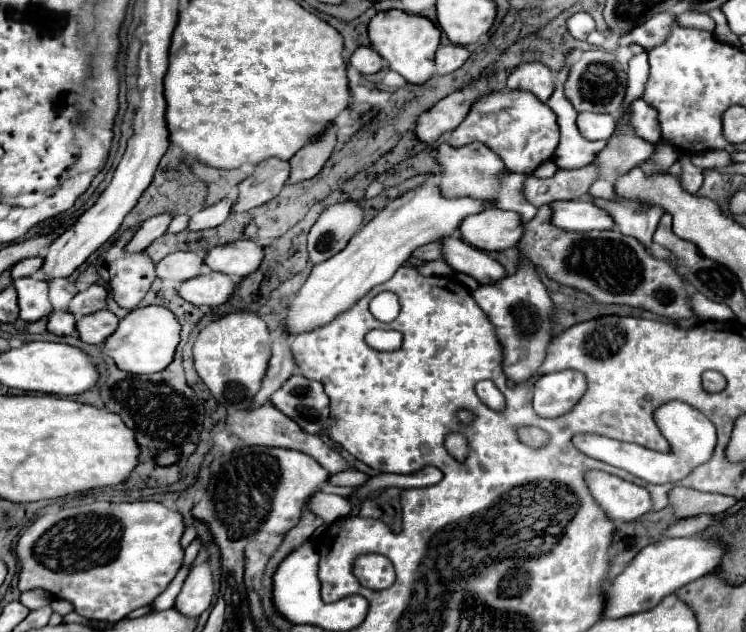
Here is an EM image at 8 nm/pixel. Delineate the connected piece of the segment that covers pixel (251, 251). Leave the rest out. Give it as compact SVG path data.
M235 241L235 243L221 245L217 249L211 249L205 257L205 263L213 271L247 277L259 269L263 257L265 257L265 251L255 241Z

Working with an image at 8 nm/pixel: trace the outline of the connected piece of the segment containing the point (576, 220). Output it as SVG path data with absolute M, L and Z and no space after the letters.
M555 201L553 225L569 231L593 231L593 229L613 229L613 217L595 205L593 201Z

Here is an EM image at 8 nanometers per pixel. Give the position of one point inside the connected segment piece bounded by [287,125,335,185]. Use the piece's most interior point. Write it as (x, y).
(309, 161)

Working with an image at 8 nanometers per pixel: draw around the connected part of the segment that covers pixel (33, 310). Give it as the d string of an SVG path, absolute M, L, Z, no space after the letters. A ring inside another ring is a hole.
M25 277L17 279L13 285L19 295L19 317L23 321L39 321L41 317L47 317L53 311L47 299L47 289L49 289L47 281Z

